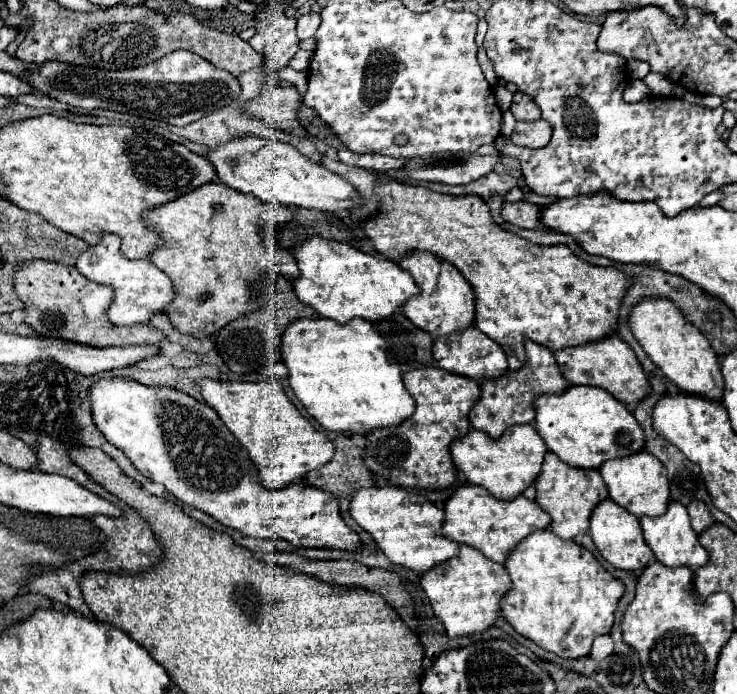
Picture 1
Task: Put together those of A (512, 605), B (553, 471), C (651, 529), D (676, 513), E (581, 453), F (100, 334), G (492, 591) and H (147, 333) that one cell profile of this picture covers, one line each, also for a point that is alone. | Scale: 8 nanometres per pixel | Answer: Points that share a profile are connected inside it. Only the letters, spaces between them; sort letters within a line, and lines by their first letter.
A
B
C D
E
F H
G

